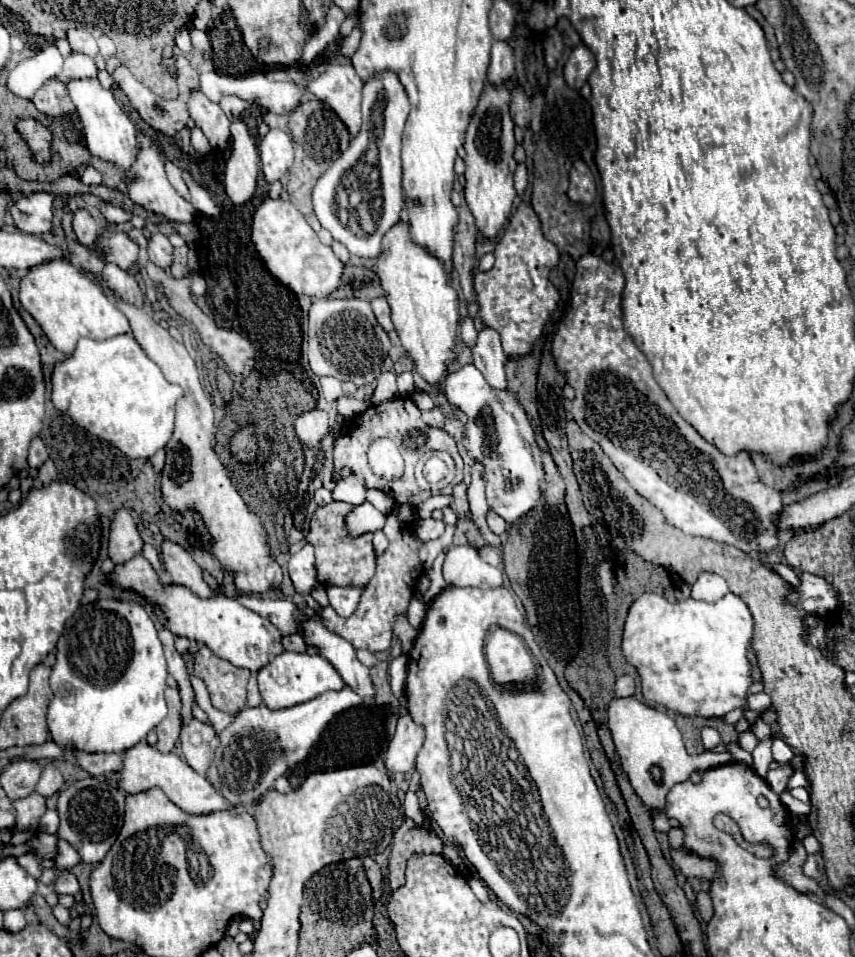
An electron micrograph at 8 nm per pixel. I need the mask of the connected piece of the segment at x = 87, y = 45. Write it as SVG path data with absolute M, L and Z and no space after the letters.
M70 28L66 36L68 36L68 42L70 42L72 50L84 52L84 54L88 54L88 56L92 56L92 58L98 54L96 40L94 40L92 34L86 32L84 28Z

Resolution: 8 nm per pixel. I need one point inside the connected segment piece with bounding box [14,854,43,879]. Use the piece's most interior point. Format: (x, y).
(27, 861)

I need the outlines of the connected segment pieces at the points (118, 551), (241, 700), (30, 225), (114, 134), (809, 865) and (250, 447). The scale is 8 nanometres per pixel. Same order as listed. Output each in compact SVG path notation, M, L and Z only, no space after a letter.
M118 510L112 520L108 554L114 564L126 564L136 554L142 554L144 540L138 534L134 518L126 510Z
M202 646L194 656L194 674L204 680L214 708L222 712L240 712L246 708L248 670L232 666Z
M36 192L14 200L8 208L16 228L28 234L48 234L52 226L52 194Z
M78 78L78 80L68 80L66 82L70 100L74 102L80 120L84 124L84 136L86 136L86 144L88 150L102 158L108 160L124 170L128 170L138 154L136 148L136 126L130 122L130 118L126 116L126 112L118 106L118 102L114 100L112 90L104 88L98 78Z
M810 854L802 866L802 872L814 880L820 880L824 874L824 858L822 854Z
M244 426L240 428L232 442L230 442L232 454L242 460L242 462L250 462L256 456L256 438L254 438L254 426Z

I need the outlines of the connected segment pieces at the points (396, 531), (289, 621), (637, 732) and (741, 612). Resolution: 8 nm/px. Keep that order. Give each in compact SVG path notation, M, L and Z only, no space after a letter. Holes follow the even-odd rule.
M390 514L384 526L384 534L390 542L388 550L378 558L376 564L376 574L372 576L370 584L364 588L362 598L360 598L360 606L358 610L350 616L350 618L340 618L334 609L328 605L320 607L318 610L312 610L307 605L299 606L299 610L311 619L314 614L320 612L322 616L322 624L336 632L338 636L342 636L344 640L348 640L354 648L364 648L370 652L382 652L390 648L392 642L392 628L396 622L396 616L406 614L410 598L414 594L414 586L416 586L416 578L422 576L422 562L418 558L418 550L422 546L422 540L418 538L416 526L410 522L402 522L398 520L396 514Z
M244 594L244 596L238 596L238 600L246 608L250 608L250 610L262 614L264 618L268 618L270 622L274 622L274 626L284 636L296 634L296 622L294 622L294 608L296 606L290 600L266 598L266 596L256 596L256 594L252 594L252 596Z
M634 696L630 698L614 698L608 706L608 726L612 732L612 740L616 744L616 752L620 756L622 762L622 770L628 774L632 788L636 790L638 798L644 802L644 806L656 814L658 810L666 808L666 794L678 784L688 780L688 776L694 770L708 770L726 762L732 762L732 756L728 752L722 754L700 754L700 756L688 756L684 744L682 744L682 736L674 724L674 720L664 714L658 712L642 702L638 702ZM652 766L660 766L662 768L662 780L660 784L656 784L652 780L650 768Z
M732 592L718 602L704 602L688 598L684 602L668 602L658 594L642 594L632 602L622 640L622 654L640 676L642 694L646 700L656 702L682 716L722 718L736 708L748 706L748 690L754 684L748 648L752 650L754 620L748 606Z

